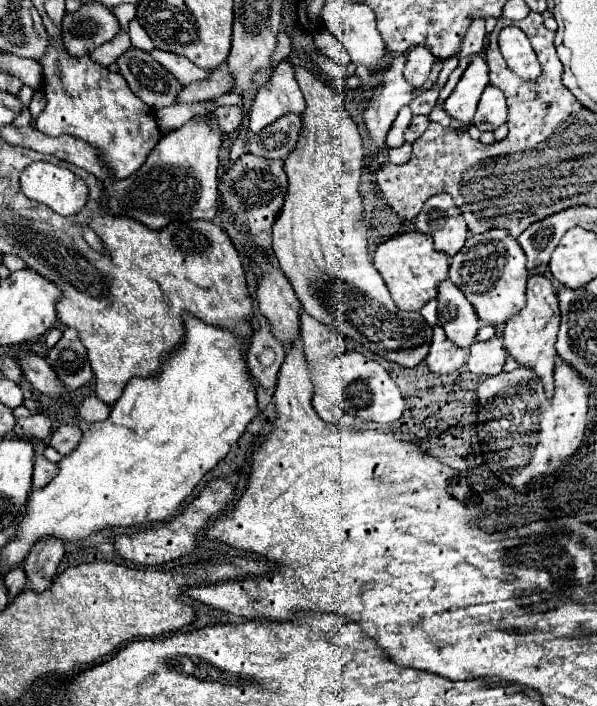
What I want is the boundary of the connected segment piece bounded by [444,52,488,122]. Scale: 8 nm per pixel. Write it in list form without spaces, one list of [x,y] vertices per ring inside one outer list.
[[[478,52],[476,56],[470,58],[470,64],[464,70],[458,86],[446,98],[444,110],[456,120],[470,122],[474,118],[476,104],[486,84],[488,84],[488,64],[484,58],[484,52]]]

